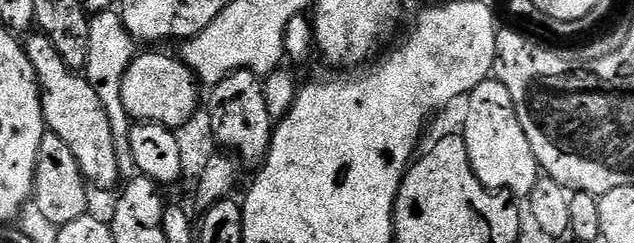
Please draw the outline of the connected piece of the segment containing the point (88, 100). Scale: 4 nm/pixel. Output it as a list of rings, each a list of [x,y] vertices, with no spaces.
[[[36,31],[32,35],[29,41],[23,42],[23,47],[40,84],[40,102],[47,132],[58,135],[58,139],[62,139],[62,143],[70,147],[74,159],[78,159],[78,167],[85,182],[93,190],[115,190],[122,181],[118,167],[118,151],[114,148],[110,119],[106,116],[98,94],[94,87],[90,87],[87,77],[62,63],[62,55],[54,51],[54,43],[50,43],[45,33]]]

